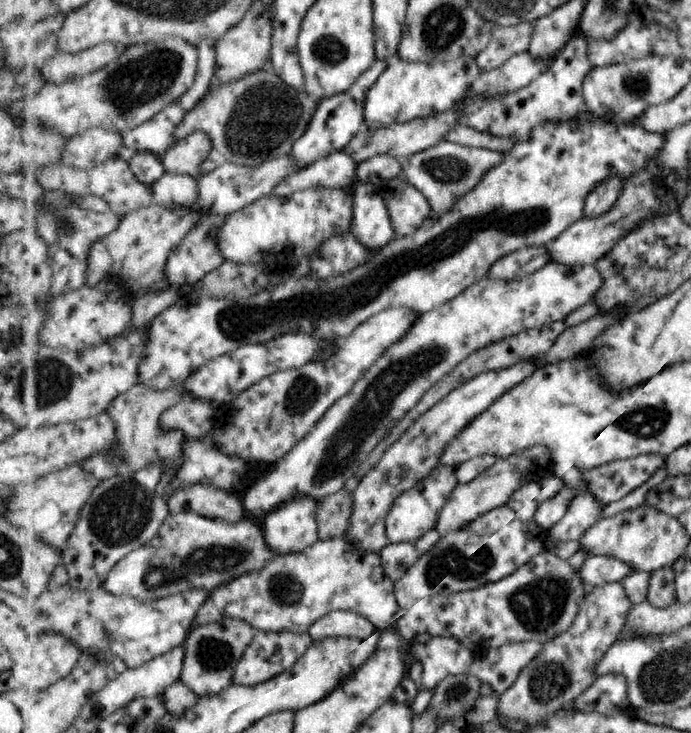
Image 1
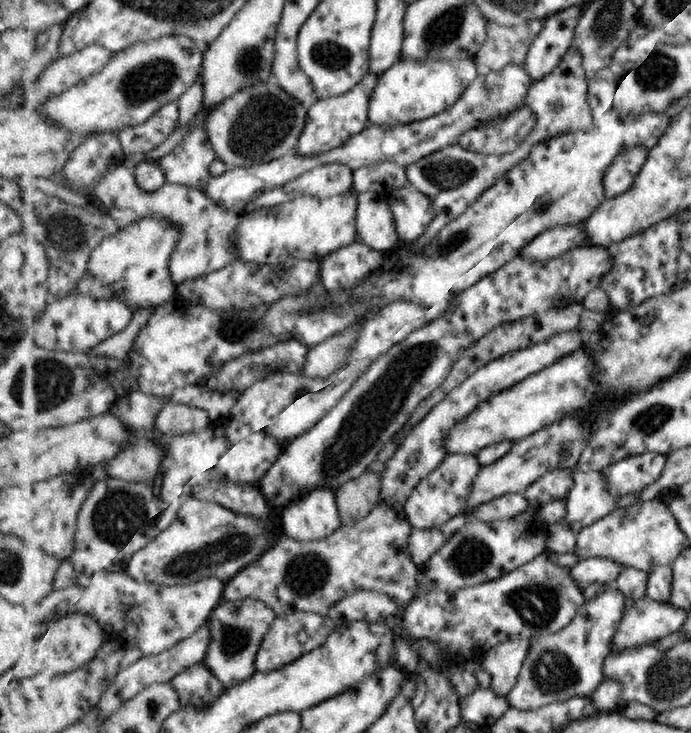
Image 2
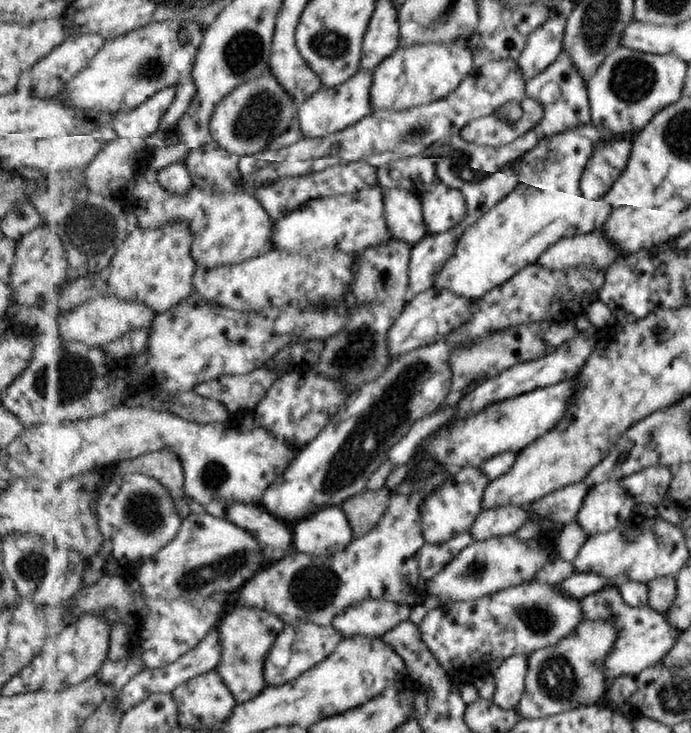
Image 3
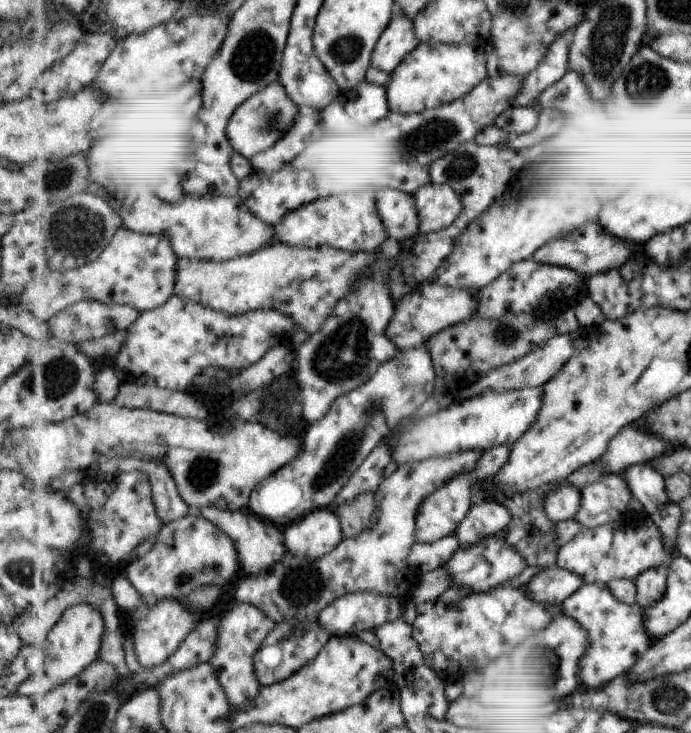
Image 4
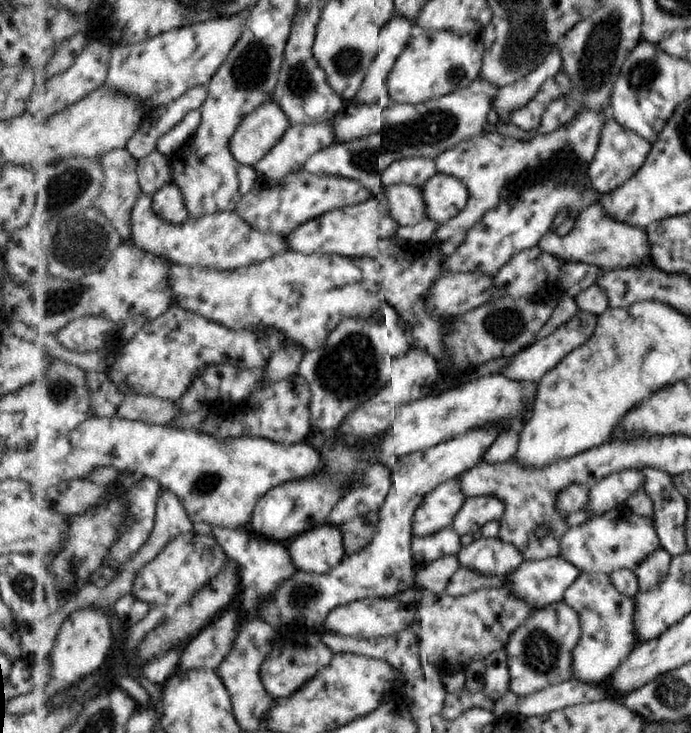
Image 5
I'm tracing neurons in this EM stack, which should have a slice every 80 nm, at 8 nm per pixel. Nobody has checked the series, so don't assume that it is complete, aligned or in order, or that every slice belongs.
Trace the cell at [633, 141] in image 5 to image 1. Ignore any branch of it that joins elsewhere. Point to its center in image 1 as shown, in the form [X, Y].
[605, 196]

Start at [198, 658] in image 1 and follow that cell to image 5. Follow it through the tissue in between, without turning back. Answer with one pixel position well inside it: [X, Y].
[242, 673]

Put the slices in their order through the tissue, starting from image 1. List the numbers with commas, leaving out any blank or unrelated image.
1, 2, 3, 4, 5

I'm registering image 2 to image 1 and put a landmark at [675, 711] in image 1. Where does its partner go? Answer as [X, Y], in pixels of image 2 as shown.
[676, 709]

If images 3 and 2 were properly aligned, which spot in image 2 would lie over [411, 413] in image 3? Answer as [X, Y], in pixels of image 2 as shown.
[407, 402]

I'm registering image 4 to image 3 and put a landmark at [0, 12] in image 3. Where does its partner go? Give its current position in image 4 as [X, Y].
[14, 14]

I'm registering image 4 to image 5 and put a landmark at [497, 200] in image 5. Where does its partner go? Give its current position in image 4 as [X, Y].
[498, 210]

